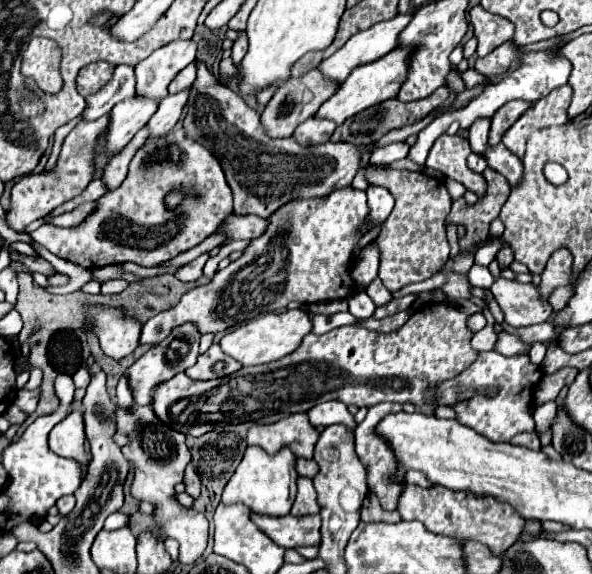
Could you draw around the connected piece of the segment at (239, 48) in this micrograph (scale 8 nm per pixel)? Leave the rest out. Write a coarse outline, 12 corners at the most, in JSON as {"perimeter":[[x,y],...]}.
{"perimeter":[[238,32],[232,46],[232,60],[236,66],[248,50],[246,32]]}

